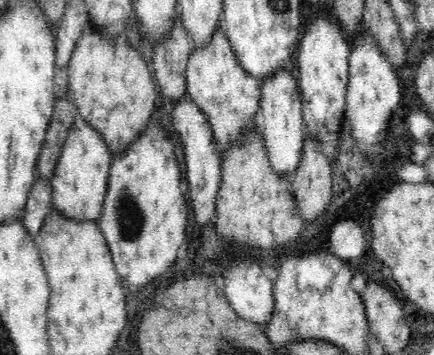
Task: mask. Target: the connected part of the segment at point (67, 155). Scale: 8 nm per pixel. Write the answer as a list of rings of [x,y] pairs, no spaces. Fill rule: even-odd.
[[[77,113],[55,166],[53,179],[50,181],[53,206],[67,218],[75,218],[79,221],[91,220],[98,223],[103,211],[105,193],[107,193],[112,158],[103,137],[81,114]]]

